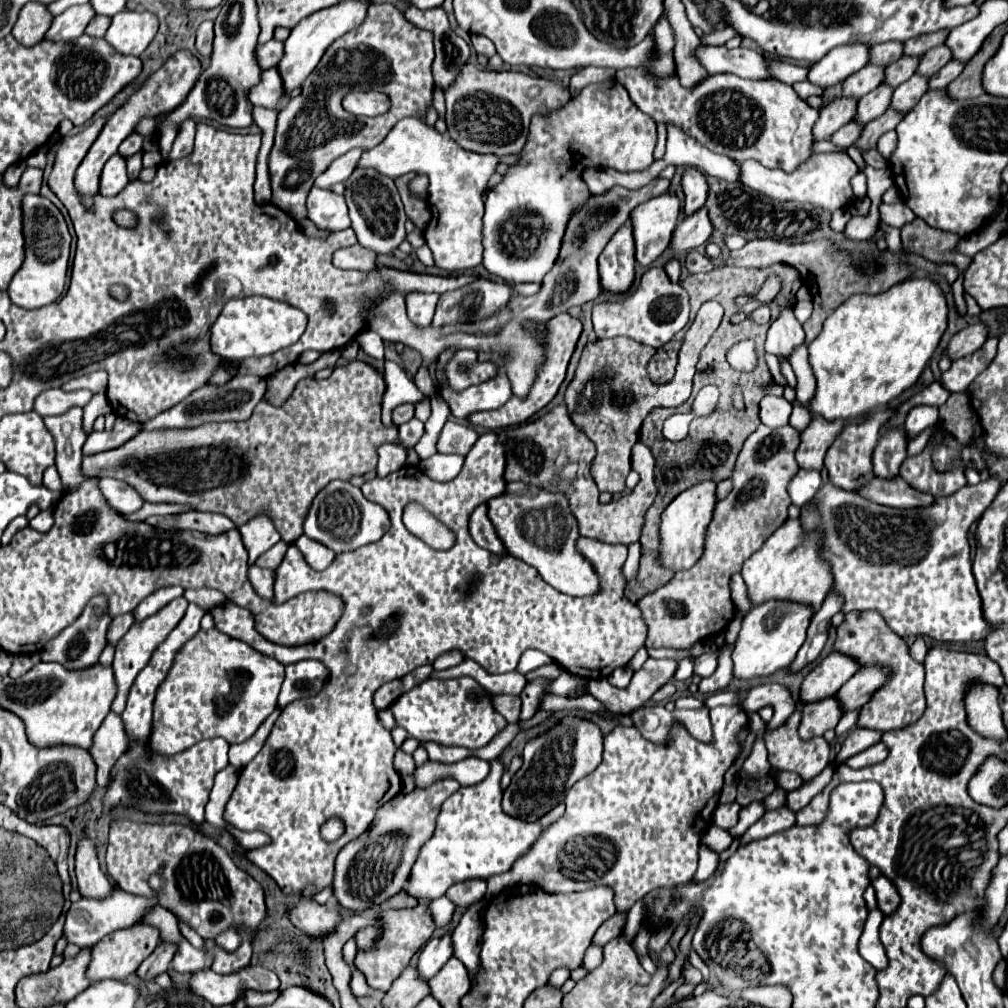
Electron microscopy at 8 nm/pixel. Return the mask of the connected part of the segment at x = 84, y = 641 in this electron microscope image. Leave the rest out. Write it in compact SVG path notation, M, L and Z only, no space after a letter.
M87 605L83 615L73 625L69 625L63 633L59 633L55 639L51 639L43 647L41 659L43 661L57 661L57 663L61 663L67 669L81 669L83 671L87 667L93 667L99 661L99 655L101 655L101 651L107 645L105 633L107 633L109 623L111 623L111 619L107 617L107 613L101 607Z

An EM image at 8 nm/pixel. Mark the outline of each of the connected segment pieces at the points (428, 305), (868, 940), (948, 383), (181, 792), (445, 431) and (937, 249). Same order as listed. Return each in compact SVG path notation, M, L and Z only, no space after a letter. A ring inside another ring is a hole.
M409 293L405 295L407 301L407 315L413 325L429 327L439 295L437 293Z
M877 909L869 911L869 919L865 923L865 929L863 929L863 935L859 939L859 953L863 955L863 959L867 959L877 971L885 969L887 967L887 955L885 955L885 949L879 941L879 925L883 921L883 913L879 913Z
M989 337L981 349L977 349L975 353L953 361L951 369L945 371L941 375L941 383L945 389L949 389L951 393L959 393L965 387L969 387L973 383L973 379L991 363L991 359L997 353L997 337Z
M189 605L185 617L175 627L175 631L169 633L169 637L161 643L161 647L155 649L155 655L147 663L147 667L137 675L127 707L121 713L125 733L129 735L129 751L125 751L119 761L113 765L111 779L105 787L103 795L103 807L107 811L115 807L135 807L143 813L175 813L175 815L187 815L193 823L203 823L203 811L205 803L209 799L209 791L213 787L215 775L229 765L227 751L229 743L225 739L213 737L207 741L199 741L187 751L175 753L175 755L159 755L151 751L149 747L149 735L151 735L151 723L153 723L153 699L159 683L165 679L175 653L183 643L193 639L201 631L201 619L205 611L197 605Z
M451 418L439 433L437 439L437 453L459 453L465 455L473 443L477 441L477 433L467 427L467 423L459 423Z
M919 217L901 229L901 241L903 241L905 251L923 255L925 259L929 259L933 263L955 263L959 267L959 271L967 269L971 263L969 257L953 251L959 241L957 235L939 231L939 229L923 223L923 219L919 219Z

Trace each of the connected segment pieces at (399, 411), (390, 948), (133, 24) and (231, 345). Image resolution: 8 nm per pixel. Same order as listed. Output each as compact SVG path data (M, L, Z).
M403 403L403 405L399 405L399 407L393 409L393 423L395 425L407 423L411 417L413 417L413 405L411 403Z
M419 903L417 907L411 909L395 909L395 911L381 911L379 917L383 919L383 933L379 939L379 947L375 951L369 953L357 953L355 959L355 967L361 969L367 977L367 983L373 989L381 989L387 991L391 987L391 983L401 975L401 971L409 965L411 957L431 939L435 927L431 921L431 913L427 909L425 903Z
M121 11L111 19L111 27L105 33L107 43L111 43L111 47L115 47L115 51L123 53L123 55L141 55L147 45L153 41L155 33L159 29L159 21L155 19L153 13L149 11Z
M267 297L231 299L211 329L211 347L223 359L263 357L298 341L306 329L308 317L287 303Z

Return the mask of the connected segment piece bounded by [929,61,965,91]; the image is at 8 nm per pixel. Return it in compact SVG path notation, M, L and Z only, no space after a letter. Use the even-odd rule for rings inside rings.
M951 61L947 63L945 67L939 69L939 73L935 73L931 79L929 79L929 89L945 89L961 71L963 71L965 63L957 63L957 61Z

